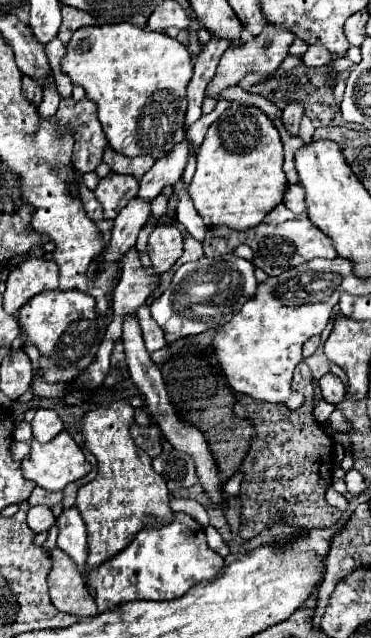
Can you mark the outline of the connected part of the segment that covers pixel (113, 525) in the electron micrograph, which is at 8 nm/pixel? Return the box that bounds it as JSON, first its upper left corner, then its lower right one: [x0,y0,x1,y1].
[75,399,171,567]

